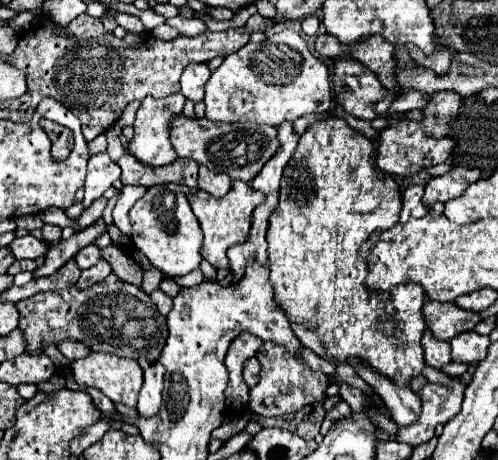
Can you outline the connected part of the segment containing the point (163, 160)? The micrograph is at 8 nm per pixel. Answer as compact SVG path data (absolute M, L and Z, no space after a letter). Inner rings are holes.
M175 93L175 95L165 97L165 99L155 99L150 95L143 99L141 107L137 111L135 123L133 123L135 135L127 143L125 151L131 153L133 157L137 157L147 167L161 167L161 165L169 165L171 161L175 161L177 153L173 151L173 147L169 143L169 119L171 119L171 115L181 113L183 103L185 103L185 97L181 93Z

